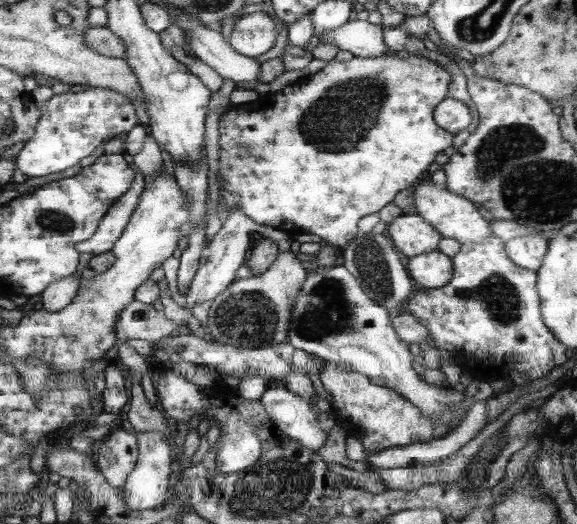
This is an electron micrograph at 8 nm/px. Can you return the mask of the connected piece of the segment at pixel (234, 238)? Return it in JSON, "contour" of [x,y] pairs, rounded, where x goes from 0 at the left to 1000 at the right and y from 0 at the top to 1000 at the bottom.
{"contour":[[[411,391],[404,393],[395,418],[385,426],[385,437],[378,439],[371,456],[357,471],[360,496],[357,502],[345,504],[336,532],[321,559],[322,590],[329,592],[355,574],[367,578],[381,559],[412,531],[411,517],[426,498],[426,479],[433,475],[433,452],[440,443],[451,445],[451,452],[456,452],[461,445],[458,433],[440,427],[437,420],[426,416],[426,410],[414,401]]]}

